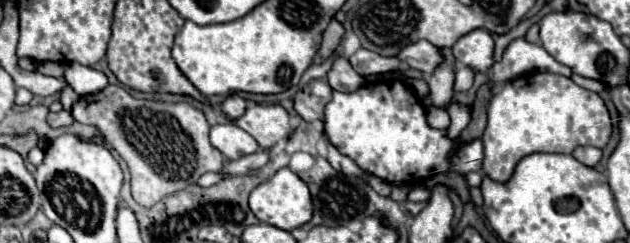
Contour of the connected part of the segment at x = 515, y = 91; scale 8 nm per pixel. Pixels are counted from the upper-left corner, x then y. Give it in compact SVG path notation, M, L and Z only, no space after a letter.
M539 72L539 74L525 74L525 76L519 76L519 78L511 80L511 82L507 82L507 84L505 84L499 92L495 92L493 98L489 100L489 106L487 106L487 126L485 126L485 132L483 132L483 136L481 136L483 148L485 148L485 150L483 150L483 174L489 176L489 178L495 180L495 182L507 182L507 180L511 178L511 174L513 174L517 162L519 162L523 156L527 156L527 154L533 154L533 152L559 152L559 154L571 154L577 146L585 146L585 144L603 148L603 146L607 144L609 136L611 136L611 118L609 118L609 112L607 112L605 102L603 102L595 92L589 92L589 90L577 86L577 84L573 84L569 78L559 76L559 74L545 74L545 72Z

